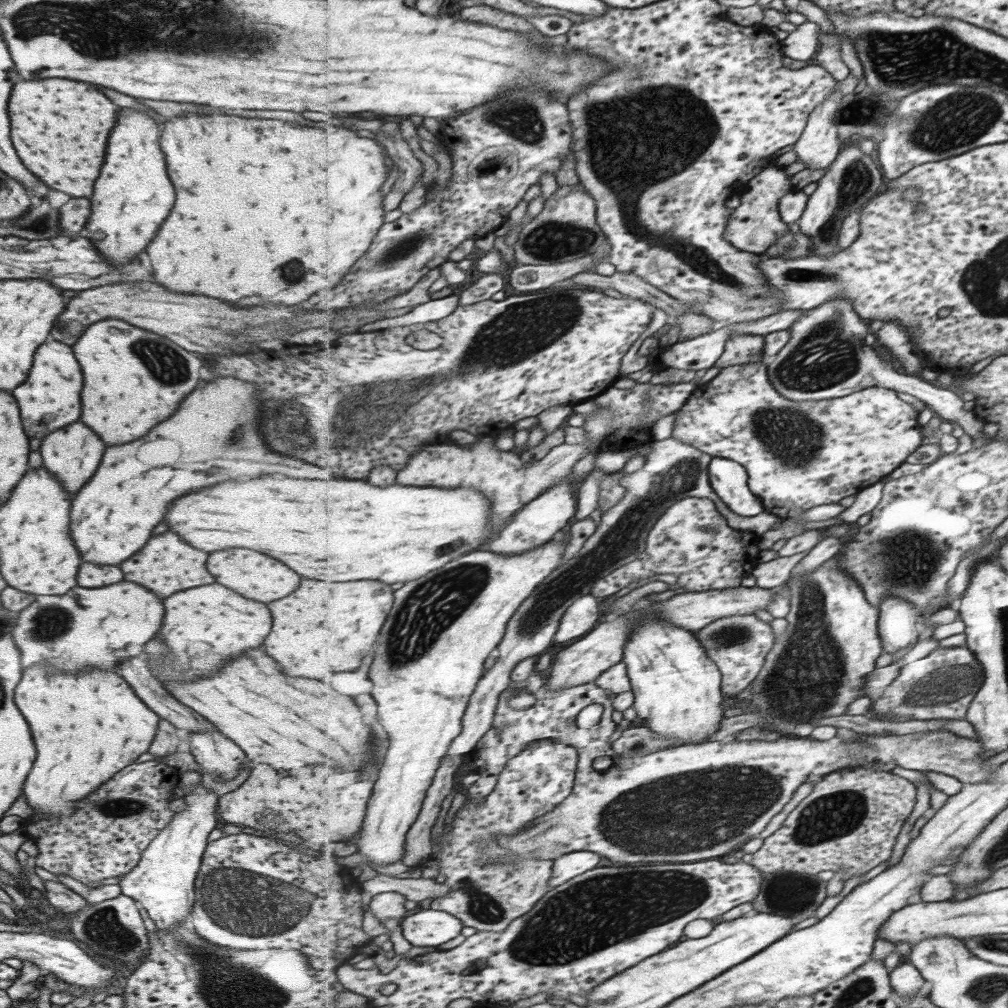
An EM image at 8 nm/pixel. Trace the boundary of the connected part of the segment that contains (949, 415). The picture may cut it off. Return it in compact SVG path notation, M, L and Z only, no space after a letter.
M831 299L829 302L821 304L820 307L805 311L788 329L793 332L792 339L768 364L770 380L774 383L778 392L783 394L783 397L795 401L832 400L850 396L866 388L883 386L897 393L903 392L919 398L931 408L934 414L938 414L943 420L960 425L964 433L973 437L975 448L983 448L991 443L992 438L985 438L985 432L983 432L985 430L985 420L979 418L971 410L970 405L961 400L961 396L943 389L943 387L927 379L926 376L899 374L897 370L887 368L881 362L877 352L871 346L865 344L865 336L870 333L869 326L854 309L854 304L849 299Z

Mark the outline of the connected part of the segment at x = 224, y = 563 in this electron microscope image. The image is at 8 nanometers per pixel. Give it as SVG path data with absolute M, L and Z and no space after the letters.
M231 548L227 552L211 552L207 556L207 570L215 578L215 582L257 602L271 602L283 598L289 592L293 592L299 584L299 576L287 566L279 564L269 556L263 556L261 552L243 550L243 548Z

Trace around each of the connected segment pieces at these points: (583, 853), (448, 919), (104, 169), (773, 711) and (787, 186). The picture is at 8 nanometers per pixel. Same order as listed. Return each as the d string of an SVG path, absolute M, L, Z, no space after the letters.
M577 850L563 854L553 860L553 877L549 882L549 891L565 882L569 882L573 877L580 876L591 869L601 866L601 856L589 850Z
M423 910L407 916L401 923L405 940L415 947L438 947L462 934L463 921L450 912Z
M119 110L117 122L109 132L107 138L107 152L105 160L101 164L101 172L93 184L93 194L91 194L91 210L89 210L89 200L87 198L71 198L67 200L59 211L58 227L59 235L75 237L84 226L91 232L87 237L99 251L100 255L112 265L124 265L129 261L134 261L137 254L146 246L147 242L153 238L155 230L159 224L165 220L169 214L169 208L173 204L173 186L165 174L165 160L159 148L159 128L155 120L143 112L137 110Z
M839 554L826 560L819 568L806 572L803 578L793 579L790 586L792 607L786 618L788 627L785 636L776 641L767 656L763 672L751 685L751 705L756 713L765 714L766 722L763 724L768 730L779 730L784 736L811 738L811 732L815 730L813 722L829 716L843 716L853 700L867 694L864 690L867 676L877 670L877 658L885 652L879 632L881 612L880 607L867 600L866 592L857 579L842 569Z
M775 164L765 166L761 174L750 180L748 189L740 193L740 205L734 209L730 218L726 239L737 248L758 256L763 255L780 238L791 232L789 223L782 219L779 205L792 191L795 191L795 188L791 185L791 175L787 174L785 168Z

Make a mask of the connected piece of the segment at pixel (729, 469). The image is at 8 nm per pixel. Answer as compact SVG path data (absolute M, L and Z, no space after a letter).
M715 457L710 464L710 481L724 504L741 516L766 511L763 501L751 492L747 470L737 462Z

